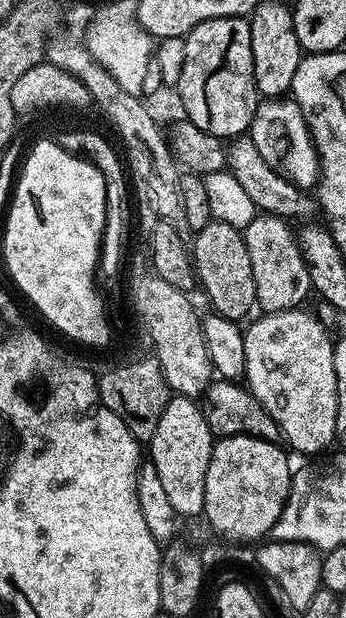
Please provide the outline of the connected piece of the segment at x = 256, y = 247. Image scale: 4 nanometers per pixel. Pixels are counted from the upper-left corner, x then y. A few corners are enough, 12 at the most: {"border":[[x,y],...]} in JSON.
{"border":[[256,214],[242,229],[264,313],[298,308],[313,289],[297,232]]}

